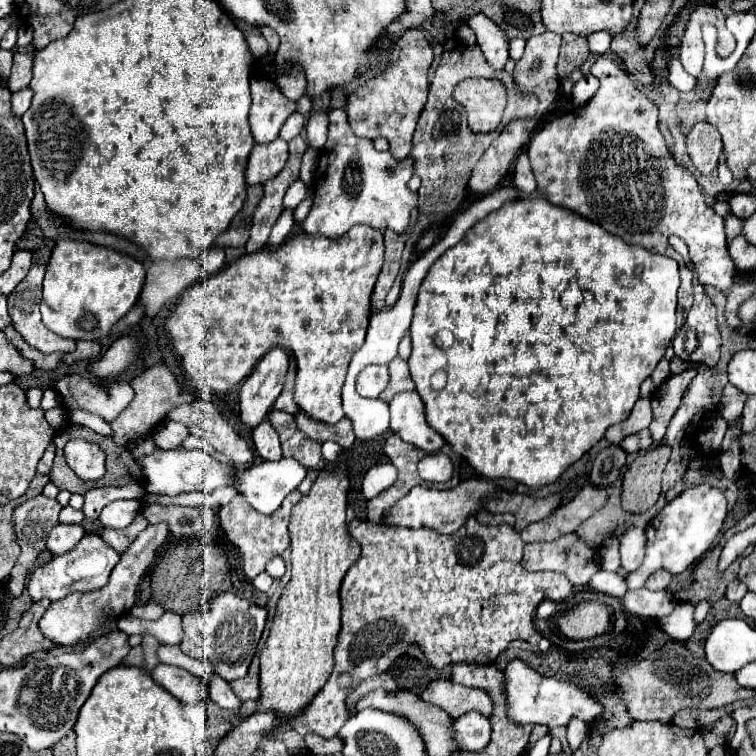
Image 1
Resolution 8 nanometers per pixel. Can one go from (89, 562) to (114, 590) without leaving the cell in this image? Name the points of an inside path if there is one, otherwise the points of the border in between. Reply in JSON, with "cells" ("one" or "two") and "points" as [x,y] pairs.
{"cells":"two","points":[[52,602],[66,597],[69,593],[89,592],[90,590],[100,589],[102,586],[105,586],[111,576],[111,571],[119,562],[120,554]]}

